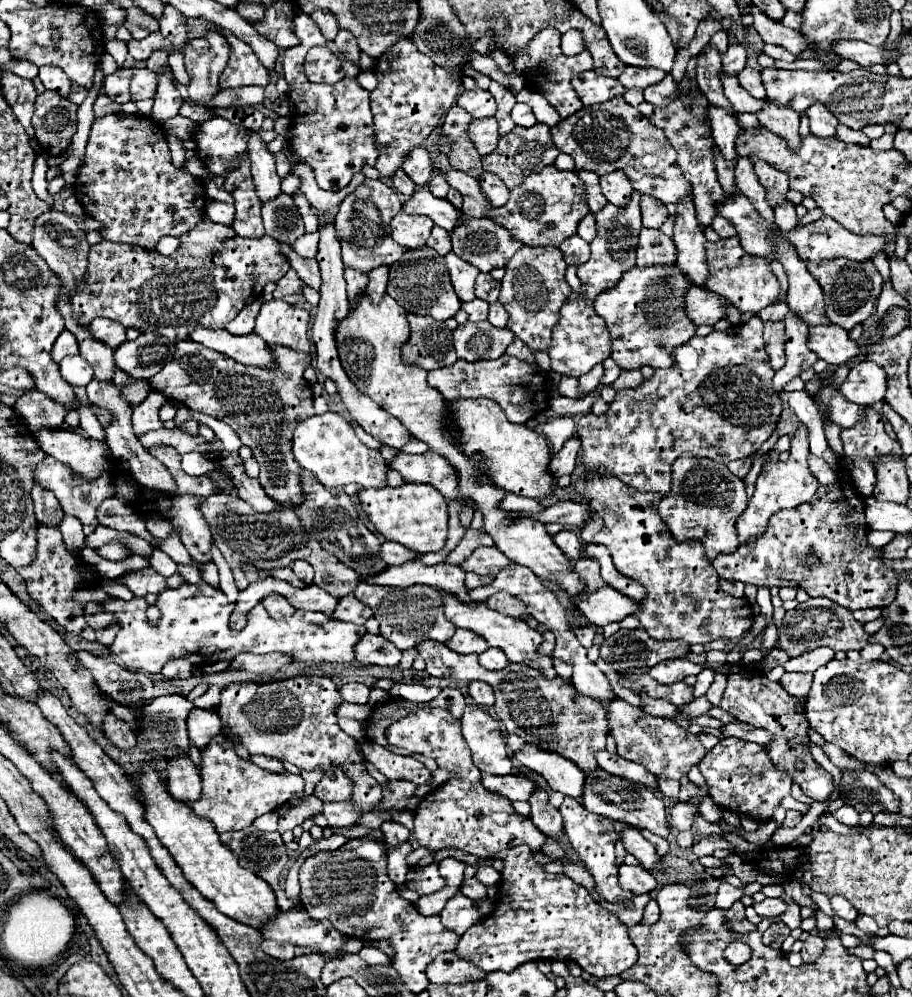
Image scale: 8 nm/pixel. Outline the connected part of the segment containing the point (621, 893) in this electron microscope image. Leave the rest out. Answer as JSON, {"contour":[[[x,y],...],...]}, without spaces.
{"contour":[[[565,798],[563,806],[559,808],[563,816],[563,826],[565,834],[573,846],[573,850],[579,854],[583,866],[593,874],[595,878],[595,888],[597,892],[607,900],[607,902],[631,902],[633,894],[625,892],[619,882],[617,882],[617,866],[615,866],[615,842],[617,834],[613,828],[613,820],[601,818],[599,814],[589,814],[575,798]]]}

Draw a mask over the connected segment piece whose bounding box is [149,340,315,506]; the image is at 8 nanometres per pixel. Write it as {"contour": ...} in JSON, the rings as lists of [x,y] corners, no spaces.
{"contour":[[[181,340],[177,342],[175,358],[149,382],[153,390],[159,390],[169,400],[227,422],[241,442],[251,448],[253,458],[259,462],[259,482],[265,494],[279,504],[297,506],[305,502],[305,496],[301,494],[301,466],[293,458],[291,438],[295,426],[315,414],[311,386],[303,378],[305,368],[311,364],[311,356],[279,344],[267,342],[267,346],[273,348],[273,368],[245,366],[193,340]]]}

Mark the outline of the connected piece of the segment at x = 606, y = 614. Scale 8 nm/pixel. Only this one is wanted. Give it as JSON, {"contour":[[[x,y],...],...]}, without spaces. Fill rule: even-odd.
{"contour":[[[603,586],[589,594],[587,598],[577,600],[577,610],[593,626],[607,626],[611,622],[621,622],[623,618],[635,614],[641,608],[639,602],[627,598],[611,586]]]}

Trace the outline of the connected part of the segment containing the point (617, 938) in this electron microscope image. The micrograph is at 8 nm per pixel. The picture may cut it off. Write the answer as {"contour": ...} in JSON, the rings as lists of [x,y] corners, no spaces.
{"contour":[[[515,846],[495,854],[495,860],[503,860],[505,866],[501,872],[501,882],[497,884],[497,896],[493,898],[493,918],[487,918],[485,922],[477,922],[475,926],[471,926],[463,934],[455,952],[461,954],[461,958],[465,958],[467,962],[477,964],[485,972],[513,972],[517,966],[525,962],[563,960],[579,964],[587,974],[601,980],[607,976],[619,976],[621,972],[631,968],[637,962],[639,954],[627,936],[627,926],[623,926],[615,914],[609,914],[603,906],[593,902],[591,894],[583,886],[577,886],[571,878],[545,872],[543,864],[531,858],[531,850],[525,858],[525,848],[529,846]]]}

